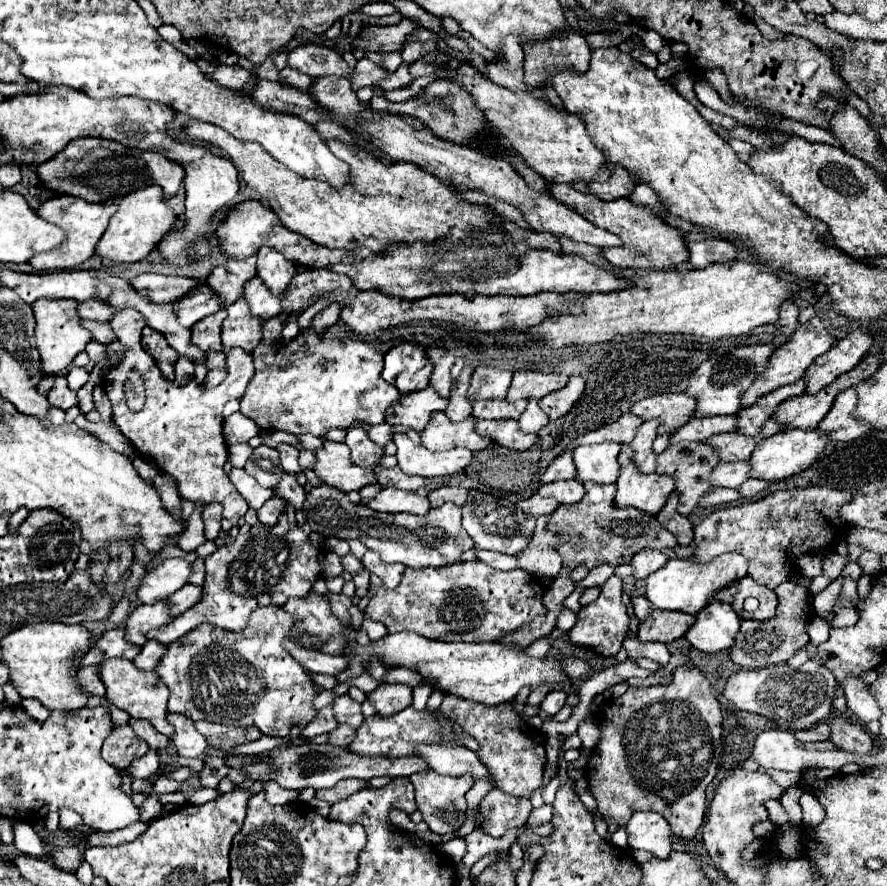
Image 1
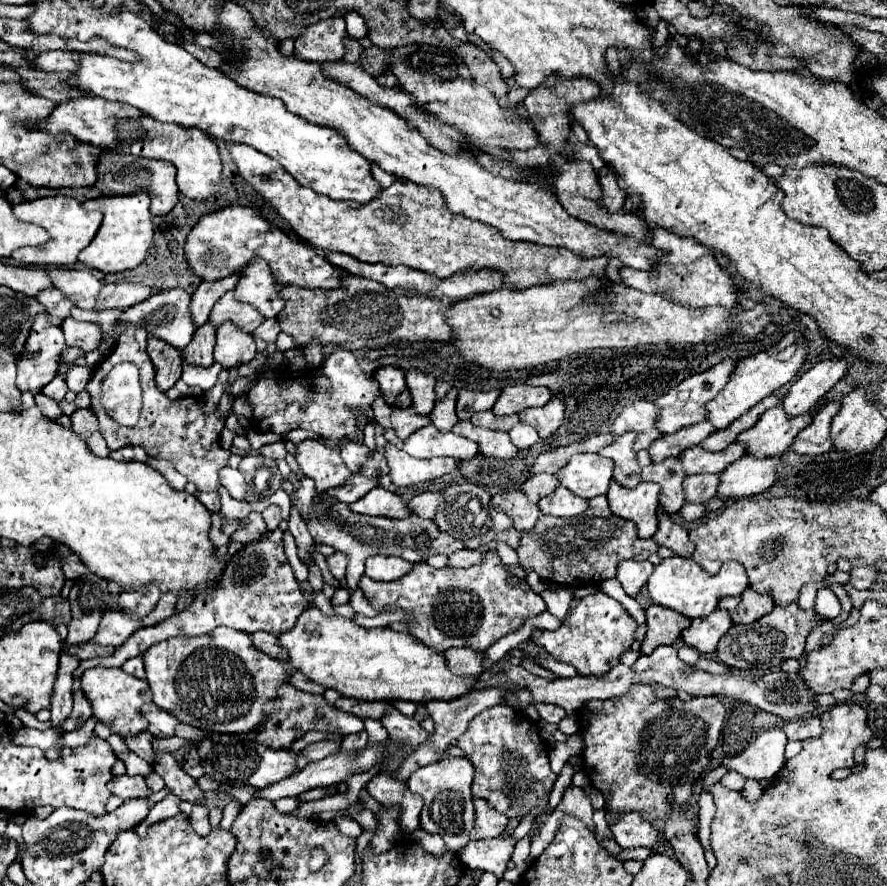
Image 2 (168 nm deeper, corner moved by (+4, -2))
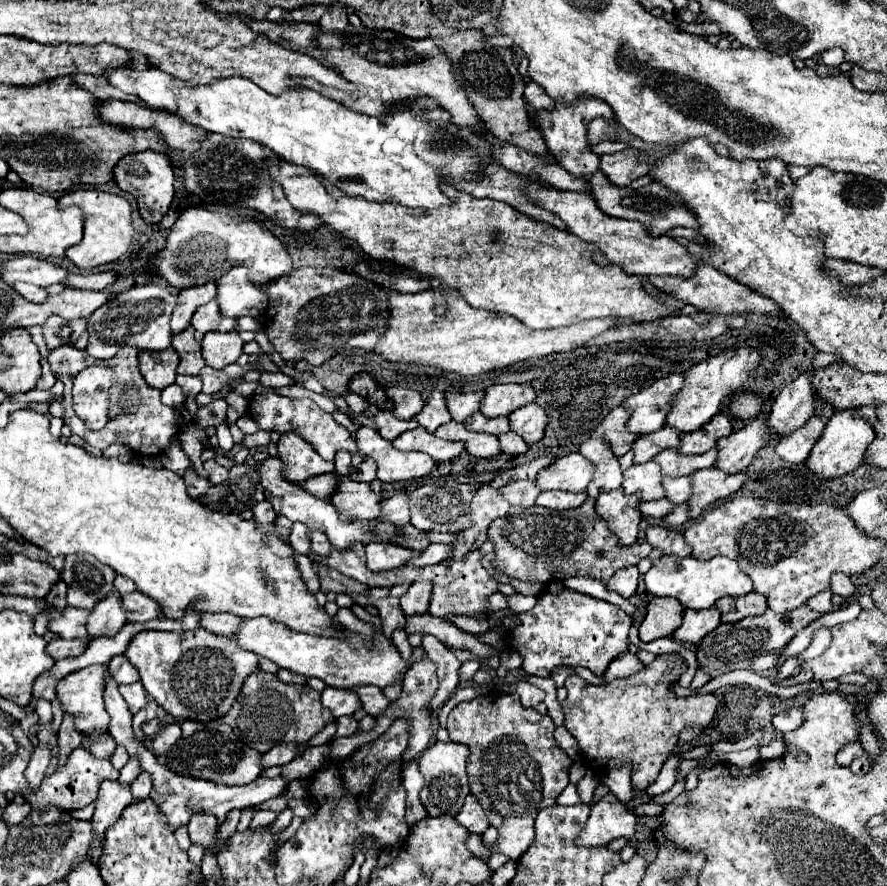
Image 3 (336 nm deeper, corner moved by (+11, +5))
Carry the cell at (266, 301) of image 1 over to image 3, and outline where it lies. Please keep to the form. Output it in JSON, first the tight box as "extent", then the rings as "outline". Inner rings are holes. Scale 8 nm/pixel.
{"extent":[192,300,236,340],"outline":[[[212,300],[210,304],[204,304],[202,308],[198,308],[192,316],[192,326],[196,330],[196,340],[202,340],[206,332],[230,332],[234,328],[236,320],[234,318],[226,318],[226,316],[220,316],[220,310],[218,310],[218,304]]]}

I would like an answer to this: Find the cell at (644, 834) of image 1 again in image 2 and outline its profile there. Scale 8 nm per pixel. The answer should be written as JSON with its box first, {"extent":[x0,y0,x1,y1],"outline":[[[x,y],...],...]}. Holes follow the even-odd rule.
{"extent":[611,813,659,849],"outline":[[[637,813],[623,815],[617,823],[611,825],[615,841],[623,849],[637,849],[637,847],[649,847],[655,849],[659,843],[659,831],[651,827],[649,821],[645,821]]]}

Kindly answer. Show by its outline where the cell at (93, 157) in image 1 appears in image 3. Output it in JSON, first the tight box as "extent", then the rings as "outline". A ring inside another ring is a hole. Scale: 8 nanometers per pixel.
{"extent":[114,150,174,224],"outline":[[[146,150],[146,152],[124,156],[114,168],[114,180],[118,182],[118,186],[124,192],[132,194],[138,200],[140,216],[146,222],[156,224],[168,212],[170,202],[174,198],[174,170],[170,166],[170,160],[164,154],[156,154],[152,150]]]}

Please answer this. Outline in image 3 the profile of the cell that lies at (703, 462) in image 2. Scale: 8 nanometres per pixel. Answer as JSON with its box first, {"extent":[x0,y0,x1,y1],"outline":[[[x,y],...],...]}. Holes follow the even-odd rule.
{"extent":[654,448,716,476],"outline":[[[716,448],[696,456],[684,456],[676,450],[662,450],[654,460],[660,464],[664,476],[688,476],[700,468],[712,468],[716,462]]]}

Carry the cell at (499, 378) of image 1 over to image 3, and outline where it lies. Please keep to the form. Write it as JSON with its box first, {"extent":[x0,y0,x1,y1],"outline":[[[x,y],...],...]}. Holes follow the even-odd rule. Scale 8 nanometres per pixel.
{"extent":[446,392,484,422],"outline":[[[448,392],[446,394],[446,404],[452,414],[454,422],[464,422],[468,416],[480,410],[480,402],[484,398],[484,392]]]}

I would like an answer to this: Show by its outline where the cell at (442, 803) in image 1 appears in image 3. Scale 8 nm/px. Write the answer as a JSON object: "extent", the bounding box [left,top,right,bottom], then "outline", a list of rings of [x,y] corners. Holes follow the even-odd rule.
{"extent":[418,742,470,816],"outline":[[[434,742],[418,758],[420,772],[424,774],[426,780],[420,792],[420,800],[430,816],[444,816],[444,814],[456,816],[460,812],[464,798],[470,794],[466,778],[466,760],[468,760],[468,748],[458,742]]]}

